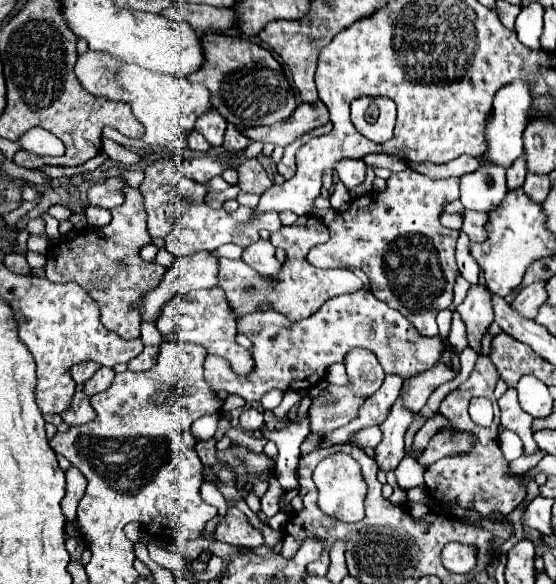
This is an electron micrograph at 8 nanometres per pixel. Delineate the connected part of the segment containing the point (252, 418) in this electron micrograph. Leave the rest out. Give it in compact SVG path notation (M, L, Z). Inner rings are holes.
M246 409L240 415L240 427L244 429L244 433L254 433L256 429L264 427L264 417L260 411L256 409Z

